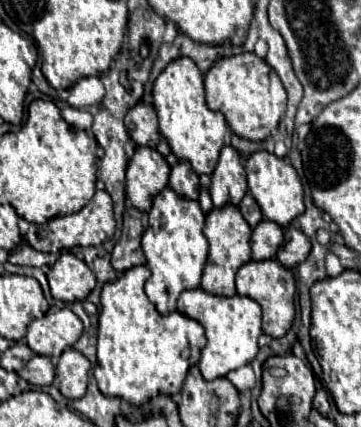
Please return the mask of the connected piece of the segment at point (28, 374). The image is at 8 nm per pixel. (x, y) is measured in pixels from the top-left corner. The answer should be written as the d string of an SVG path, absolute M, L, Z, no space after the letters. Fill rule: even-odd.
M34 356L18 374L30 384L48 386L54 380L54 372L56 368L48 356Z

